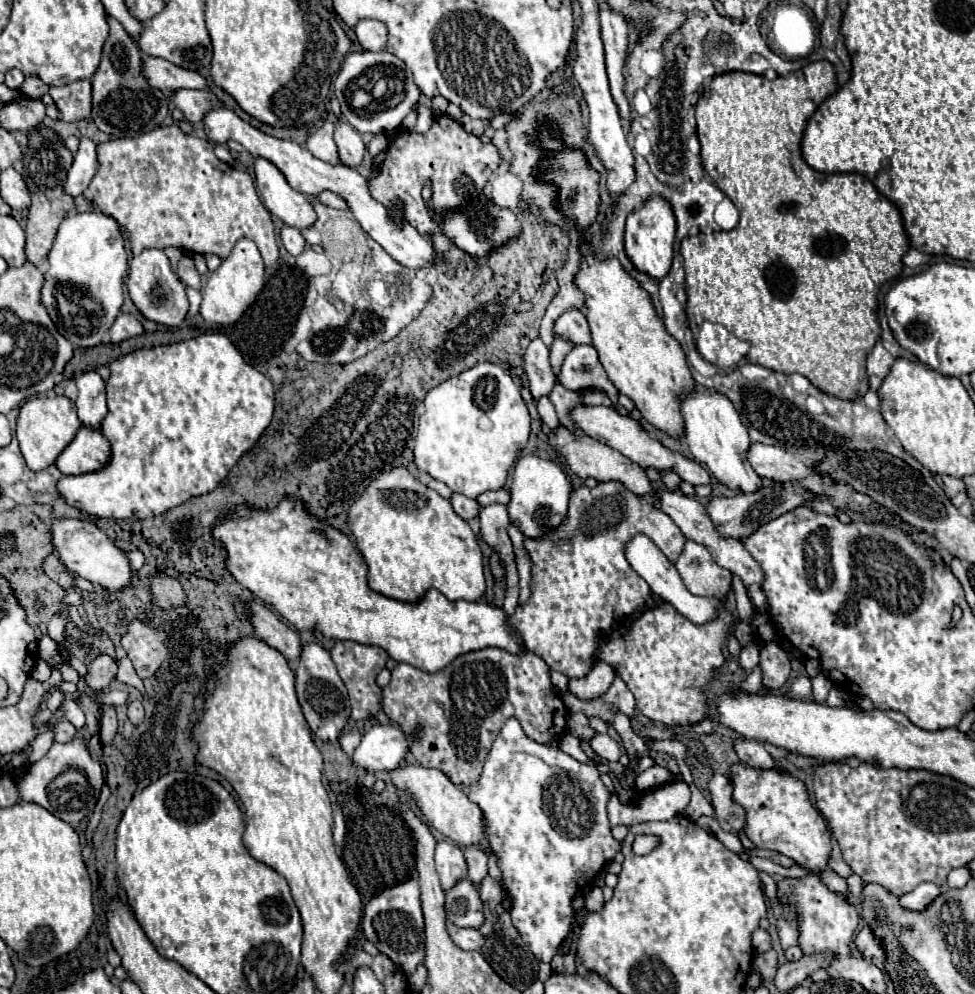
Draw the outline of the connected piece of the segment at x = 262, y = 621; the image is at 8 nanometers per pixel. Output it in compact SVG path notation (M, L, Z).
M252 601L252 627L256 629L258 639L284 653L286 659L300 657L302 643L298 633L290 625L282 623L272 609L258 601Z

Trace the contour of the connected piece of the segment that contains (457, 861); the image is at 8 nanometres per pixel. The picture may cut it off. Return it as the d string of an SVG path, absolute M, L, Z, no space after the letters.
M446 839L438 841L438 845L436 845L436 871L438 871L444 891L452 889L452 885L456 885L456 881L466 877L468 867L464 861L464 853L460 847L456 847L456 843L446 841Z

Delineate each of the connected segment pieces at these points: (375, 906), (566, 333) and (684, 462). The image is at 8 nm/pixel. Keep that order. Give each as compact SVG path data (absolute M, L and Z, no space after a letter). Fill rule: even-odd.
M410 879L408 883L400 883L372 897L364 907L362 931L380 953L388 955L410 977L418 965L424 963L424 919L420 909L418 881Z
M572 307L564 311L556 321L554 321L554 337L562 337L570 341L572 345L586 345L590 343L590 329L584 317L584 311L578 307Z
M578 407L572 411L572 419L576 421L576 425L590 435L592 439L620 451L622 455L626 455L628 459L632 459L634 463L638 463L644 469L656 469L656 471L676 471L678 477L690 485L708 485L710 483L710 473L696 461L686 459L684 455L670 451L668 447L664 447L658 439L652 439L642 425L632 419L632 417L620 417L612 407Z

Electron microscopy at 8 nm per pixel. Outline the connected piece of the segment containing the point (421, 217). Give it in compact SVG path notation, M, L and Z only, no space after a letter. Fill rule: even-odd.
M438 115L428 133L402 131L388 143L386 151L380 171L368 181L372 199L388 207L400 197L400 201L404 201L404 217L408 217L408 223L424 237L432 237L440 231L436 217L432 217L432 209L436 209L436 213L444 213L444 209L466 209L466 193L470 199L478 197L502 161L496 145L482 143L448 115ZM424 181L432 185L432 209L428 209L428 201L422 199Z

